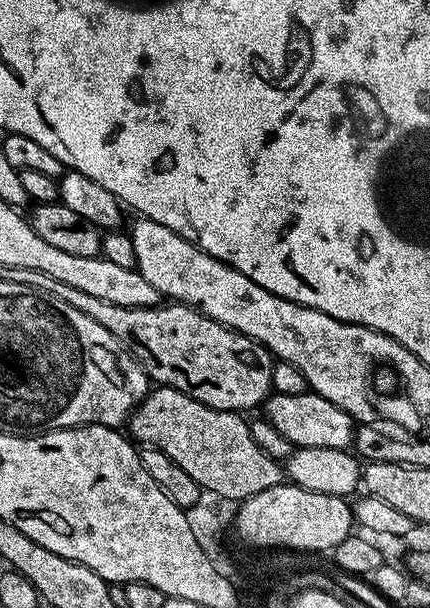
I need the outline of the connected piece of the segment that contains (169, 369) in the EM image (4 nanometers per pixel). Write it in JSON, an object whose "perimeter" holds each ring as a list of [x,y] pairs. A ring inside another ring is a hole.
{"perimeter":[[[48,275],[35,289],[64,299],[78,311],[95,319],[134,356],[151,382],[167,385],[213,409],[246,411],[271,396],[272,367],[275,358],[259,341],[221,325],[203,313],[181,303],[159,303],[152,308],[119,307],[93,298],[77,287],[65,286]]]}

